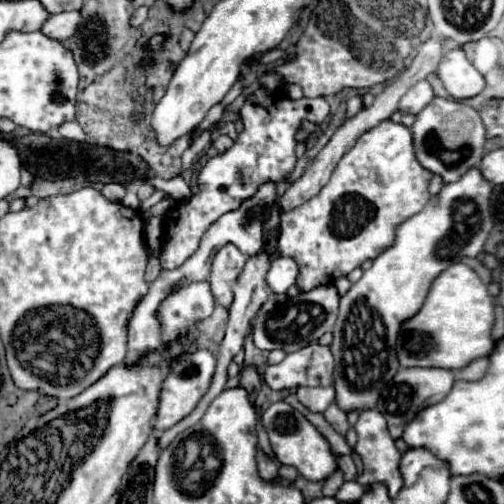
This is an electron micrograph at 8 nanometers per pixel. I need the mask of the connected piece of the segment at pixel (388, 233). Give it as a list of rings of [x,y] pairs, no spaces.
[[[393,121],[379,123],[375,129],[363,133],[355,147],[341,157],[329,183],[321,189],[317,197],[281,215],[281,229],[275,241],[277,255],[293,257],[297,261],[299,265],[297,285],[303,291],[333,283],[337,277],[351,273],[363,261],[379,257],[379,253],[393,245],[395,229],[403,221],[407,221],[407,217],[413,217],[415,213],[419,213],[419,209],[423,209],[423,205],[427,205],[431,197],[429,195],[431,177],[433,175],[415,161],[411,131],[401,123]]]

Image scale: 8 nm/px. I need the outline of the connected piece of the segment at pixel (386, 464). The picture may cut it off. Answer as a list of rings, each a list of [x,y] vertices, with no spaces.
[[[363,409],[363,411],[359,411],[359,419],[353,425],[353,429],[357,433],[357,449],[355,451],[359,453],[359,457],[363,461],[363,473],[357,477],[357,481],[359,483],[381,483],[387,487],[389,497],[395,499],[403,485],[403,479],[399,473],[401,453],[397,451],[395,441],[389,437],[385,417],[377,409]]]

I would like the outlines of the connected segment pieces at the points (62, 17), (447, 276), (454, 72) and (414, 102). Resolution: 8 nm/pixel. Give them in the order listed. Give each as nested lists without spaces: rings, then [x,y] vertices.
[[[69,11],[69,13],[57,13],[57,15],[51,15],[41,33],[51,37],[51,39],[57,39],[57,41],[63,41],[63,39],[69,39],[75,29],[77,29],[77,23],[79,23],[79,13],[77,11]]]
[[[465,263],[447,267],[431,283],[427,299],[415,317],[401,325],[397,337],[397,357],[401,367],[441,367],[463,369],[475,359],[487,357],[495,347],[491,329],[495,321],[493,297],[487,293],[487,285]]]
[[[453,49],[443,55],[437,75],[453,99],[469,99],[483,91],[483,75],[469,63],[463,49]]]
[[[419,81],[403,95],[397,111],[401,115],[417,115],[419,111],[423,111],[431,103],[431,99],[433,99],[431,85],[427,81]]]

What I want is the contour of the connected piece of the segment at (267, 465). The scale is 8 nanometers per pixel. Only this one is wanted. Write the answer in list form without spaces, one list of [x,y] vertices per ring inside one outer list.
[[[261,451],[257,455],[257,463],[259,463],[259,475],[269,481],[269,483],[275,483],[279,479],[279,473],[277,473],[277,465],[273,461],[269,461],[269,457],[265,457]]]

